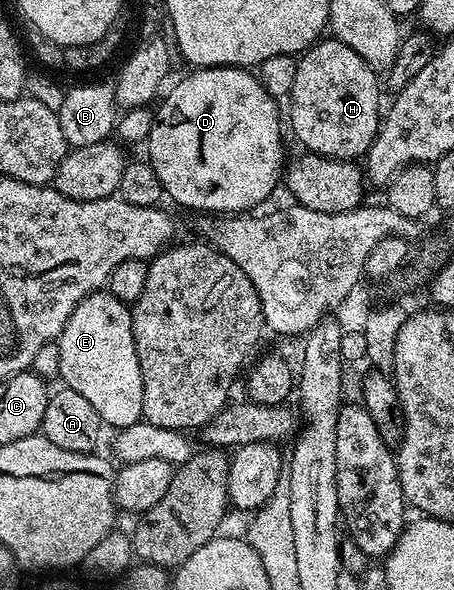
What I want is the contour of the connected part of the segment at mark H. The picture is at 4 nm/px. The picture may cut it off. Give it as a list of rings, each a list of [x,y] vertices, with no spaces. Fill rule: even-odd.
[[[324,36],[312,43],[303,54],[296,58],[296,67],[298,72],[294,75],[294,88],[290,95],[290,103],[292,102],[292,134],[301,142],[305,151],[321,154],[324,158],[343,158],[345,160],[360,160],[367,155],[368,150],[372,147],[372,142],[376,138],[377,132],[380,130],[382,121],[382,106],[380,110],[380,86],[382,90],[382,82],[378,79],[377,71],[372,69],[366,60],[362,60],[362,56],[358,56],[358,52],[354,52],[354,48],[350,48],[346,44],[342,44],[335,36]]]

